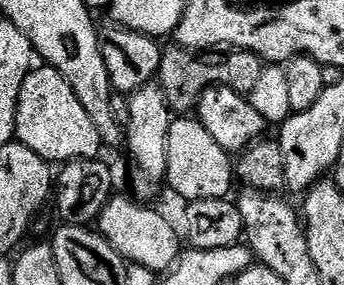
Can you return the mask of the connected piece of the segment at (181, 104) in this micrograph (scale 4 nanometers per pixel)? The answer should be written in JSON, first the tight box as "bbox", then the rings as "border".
{"bbox":[157,44,264,116],"border":[[[171,44],[171,47],[163,50],[157,85],[166,96],[172,111],[176,115],[187,116],[198,107],[199,98],[210,86],[226,84],[234,88],[238,94],[250,95],[251,89],[257,84],[257,79],[261,77],[264,65],[263,59],[248,50],[212,48],[200,52]]]}

